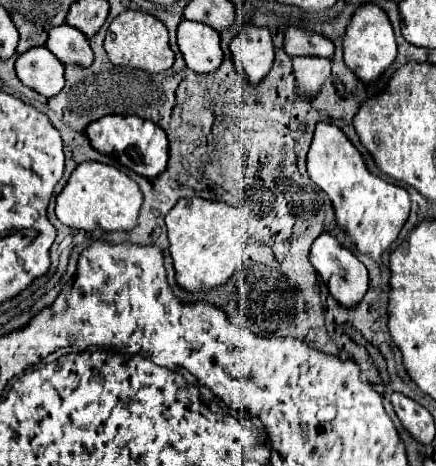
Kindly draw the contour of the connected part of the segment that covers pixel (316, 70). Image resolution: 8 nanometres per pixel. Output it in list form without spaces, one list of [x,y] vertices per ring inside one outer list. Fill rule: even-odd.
[[[296,56],[292,60],[294,66],[294,76],[296,76],[296,86],[302,96],[316,96],[330,76],[330,60],[318,60],[310,56]]]

